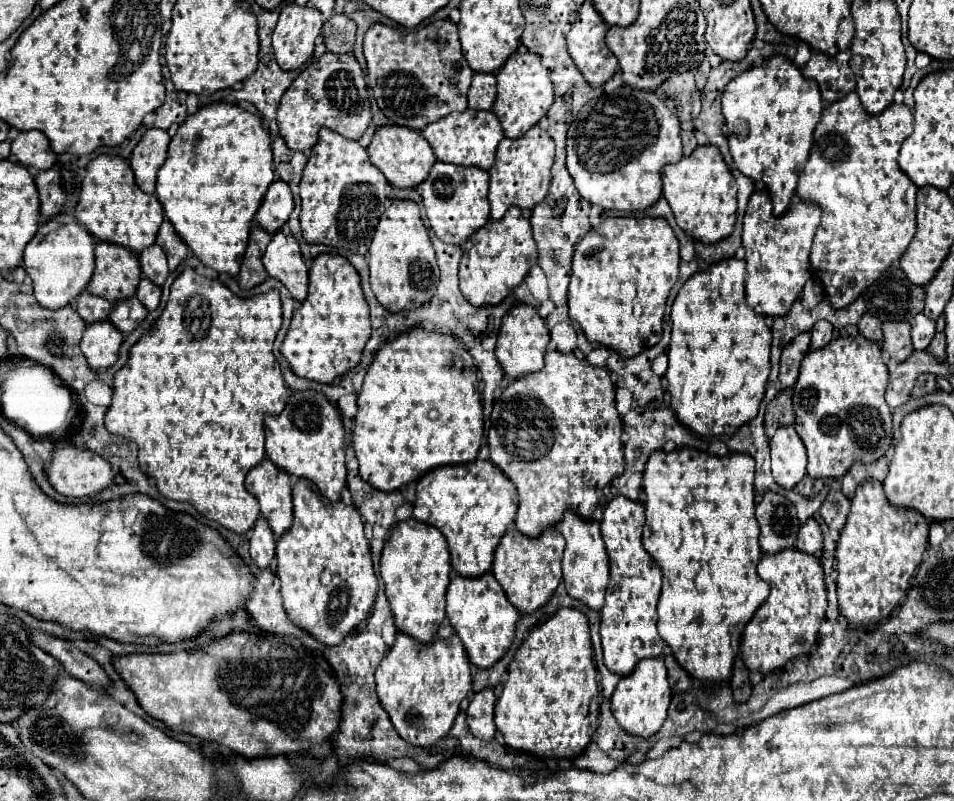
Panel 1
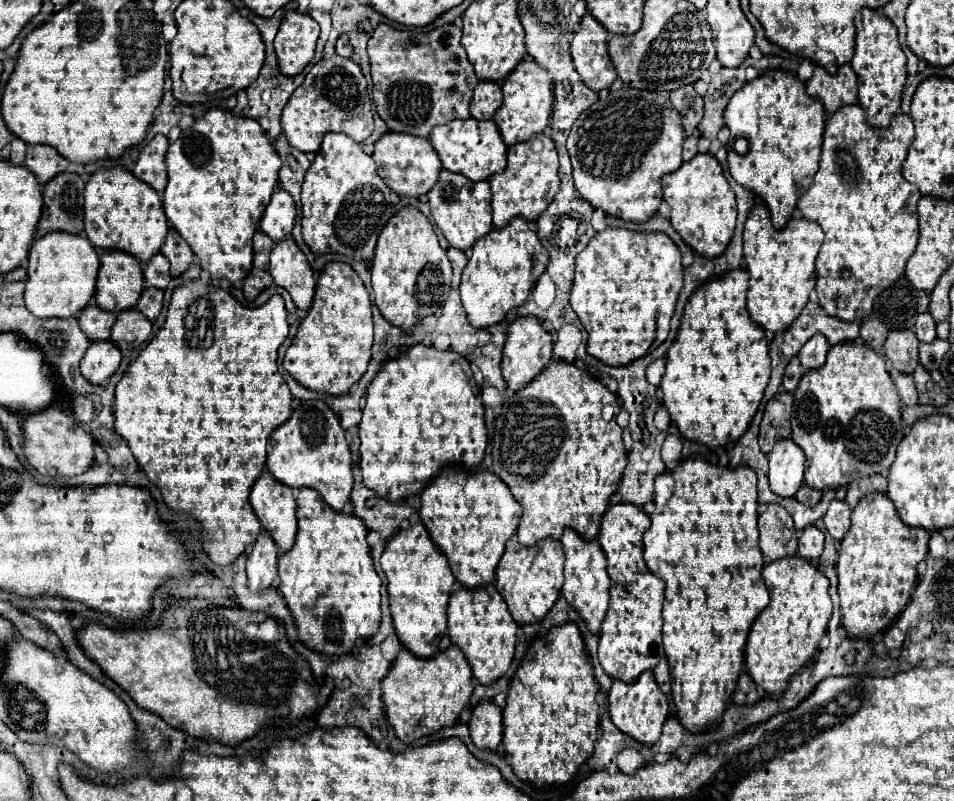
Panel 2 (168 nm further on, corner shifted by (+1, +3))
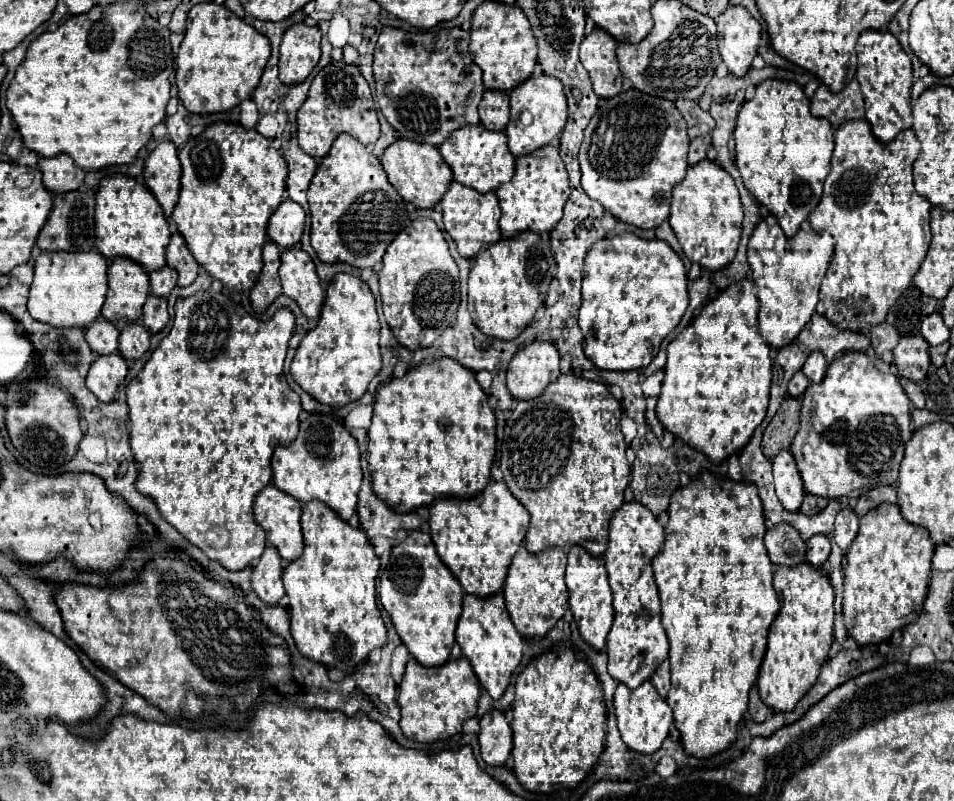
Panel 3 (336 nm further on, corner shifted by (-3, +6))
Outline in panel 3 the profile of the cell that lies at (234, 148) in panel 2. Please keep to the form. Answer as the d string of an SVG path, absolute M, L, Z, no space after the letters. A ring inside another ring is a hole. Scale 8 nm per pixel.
M216 122L210 124L202 134L192 136L184 148L178 152L182 164L180 196L174 206L172 220L178 224L178 232L184 236L194 258L204 266L204 270L220 280L224 286L234 290L250 290L262 270L262 244L266 242L266 226L286 190L286 160L272 146L272 140L256 132L254 128L244 128L242 124Z

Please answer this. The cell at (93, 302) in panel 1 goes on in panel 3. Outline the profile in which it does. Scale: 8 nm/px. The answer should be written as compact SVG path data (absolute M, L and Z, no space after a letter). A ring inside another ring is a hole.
M98 318L88 330L86 330L86 342L96 354L112 354L118 350L118 336L120 328L116 324L110 324L108 320Z

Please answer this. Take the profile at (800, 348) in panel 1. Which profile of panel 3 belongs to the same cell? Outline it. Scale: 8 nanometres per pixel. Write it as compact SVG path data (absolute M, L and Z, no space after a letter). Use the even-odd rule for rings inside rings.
M798 370L796 376L788 382L788 394L790 394L790 396L800 396L800 394L804 394L804 390L806 390L808 386L810 386L810 380L806 380L804 372Z

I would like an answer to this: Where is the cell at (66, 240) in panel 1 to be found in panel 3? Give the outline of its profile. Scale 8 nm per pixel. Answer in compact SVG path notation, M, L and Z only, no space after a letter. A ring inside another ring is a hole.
M40 252L34 266L34 282L28 296L28 312L32 318L56 328L88 328L100 314L106 300L108 262L96 252Z

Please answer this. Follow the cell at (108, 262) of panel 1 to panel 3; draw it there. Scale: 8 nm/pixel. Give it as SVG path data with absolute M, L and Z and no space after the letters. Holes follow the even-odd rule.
M114 258L108 268L108 296L102 316L118 326L138 320L148 294L148 272L134 260Z

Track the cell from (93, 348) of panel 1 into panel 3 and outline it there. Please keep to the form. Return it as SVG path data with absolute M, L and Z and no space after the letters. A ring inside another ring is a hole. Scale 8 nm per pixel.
M114 352L114 356L98 356L94 364L90 364L86 386L96 394L98 400L110 402L114 400L114 392L126 378L126 374L128 364L118 352Z

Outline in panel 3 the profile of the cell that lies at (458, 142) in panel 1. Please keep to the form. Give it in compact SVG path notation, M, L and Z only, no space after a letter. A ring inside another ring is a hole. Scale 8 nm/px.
M466 124L458 128L458 132L450 134L450 140L440 144L440 154L448 162L454 180L458 180L464 186L470 186L478 192L490 192L496 190L500 184L508 182L510 176L514 174L514 156L508 150L506 144L506 134L504 132L494 132L484 128L482 124Z

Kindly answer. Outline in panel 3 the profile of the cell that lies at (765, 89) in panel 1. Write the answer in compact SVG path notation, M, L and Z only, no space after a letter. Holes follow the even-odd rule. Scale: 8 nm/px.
M764 80L756 86L754 98L742 104L734 138L736 166L744 186L778 218L784 234L794 236L820 202L834 148L832 124L826 118L812 116L810 100L796 82Z

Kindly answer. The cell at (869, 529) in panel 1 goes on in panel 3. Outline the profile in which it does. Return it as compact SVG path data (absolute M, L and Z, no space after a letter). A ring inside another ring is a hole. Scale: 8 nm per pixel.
M880 504L860 518L858 536L846 550L844 624L858 644L878 645L896 628L914 622L922 610L934 542L926 528L906 522L896 504Z

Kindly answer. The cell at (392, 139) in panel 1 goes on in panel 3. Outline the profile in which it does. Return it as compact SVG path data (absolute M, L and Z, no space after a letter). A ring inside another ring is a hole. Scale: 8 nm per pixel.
M398 138L394 144L390 144L384 150L382 166L388 176L388 182L398 190L398 194L406 202L412 202L416 208L432 208L436 202L440 202L452 180L452 172L448 164L442 160L438 148L410 142L404 138Z

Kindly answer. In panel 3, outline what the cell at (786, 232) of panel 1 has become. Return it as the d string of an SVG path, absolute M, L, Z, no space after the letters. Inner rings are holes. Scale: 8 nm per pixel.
M772 214L762 218L758 228L754 228L748 244L748 264L752 268L752 280L758 286L758 330L764 342L782 348L802 332L816 312L820 282L828 270L832 252L834 240L830 234L800 230L788 238Z

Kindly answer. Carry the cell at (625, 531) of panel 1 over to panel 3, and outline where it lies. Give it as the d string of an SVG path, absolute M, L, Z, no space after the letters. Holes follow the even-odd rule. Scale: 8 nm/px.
M628 502L612 514L608 532L610 536L604 562L610 572L610 588L614 592L614 624L606 640L608 672L628 688L638 688L654 674L658 664L668 658L670 650L670 642L666 640L666 632L660 622L660 596L650 568L650 560L662 546L664 528L646 506Z

